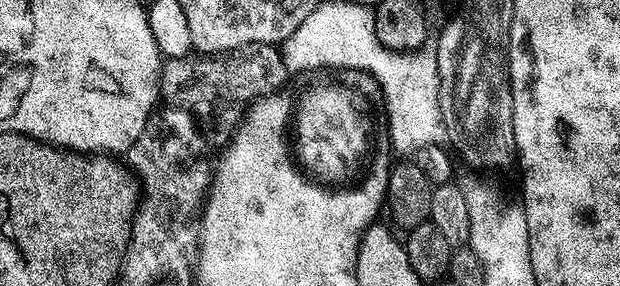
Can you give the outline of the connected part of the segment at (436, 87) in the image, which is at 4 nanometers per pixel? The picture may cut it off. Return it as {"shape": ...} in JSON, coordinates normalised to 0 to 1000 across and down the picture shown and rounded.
{"shape":[[[597,122],[597,217],[603,266],[616,294],[639,290],[635,371],[623,406],[623,455],[631,524],[637,538],[640,528],[645,549],[658,549],[695,500],[715,503],[719,448],[710,378],[710,273],[702,175],[679,171],[669,185],[637,185],[624,178],[606,122]]]}

